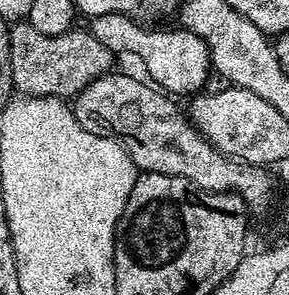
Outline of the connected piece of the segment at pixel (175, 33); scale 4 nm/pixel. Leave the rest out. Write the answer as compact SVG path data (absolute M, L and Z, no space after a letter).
M180 27L173 29L135 29L135 42L133 45L125 45L122 52L127 55L135 55L141 59L144 69L147 71L148 80L163 90L166 94L175 97L198 94L212 72L211 55L205 41L191 30Z

